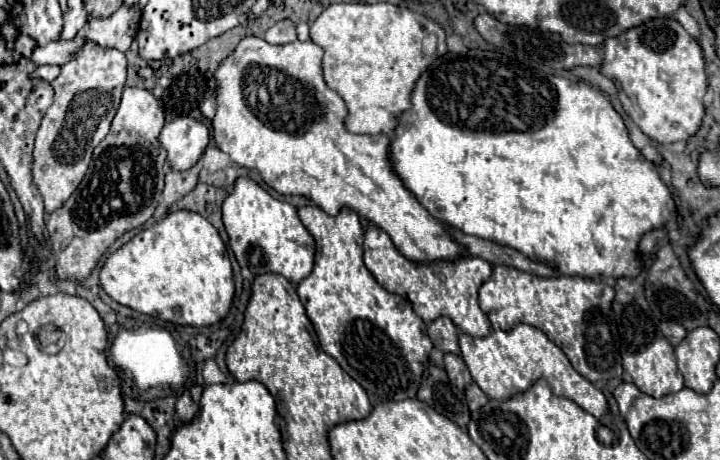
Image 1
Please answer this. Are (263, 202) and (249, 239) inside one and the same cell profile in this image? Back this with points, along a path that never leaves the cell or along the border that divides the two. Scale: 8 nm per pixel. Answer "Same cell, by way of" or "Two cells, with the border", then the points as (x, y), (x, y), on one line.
Same cell, by way of (263, 218)

